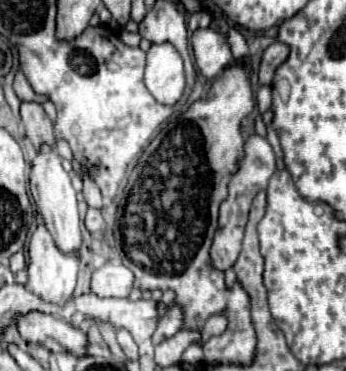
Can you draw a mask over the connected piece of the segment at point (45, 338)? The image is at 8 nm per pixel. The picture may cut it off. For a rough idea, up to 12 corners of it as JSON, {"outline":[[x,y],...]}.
{"outline":[[43,312],[17,314],[19,334],[53,352],[85,354],[87,338]]}

